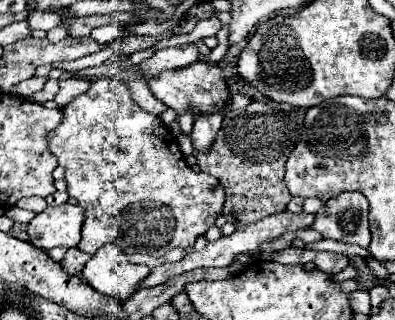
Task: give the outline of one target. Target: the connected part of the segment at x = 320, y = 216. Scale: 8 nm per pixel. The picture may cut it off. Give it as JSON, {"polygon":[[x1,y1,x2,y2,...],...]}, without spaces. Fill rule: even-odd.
{"polygon":[[345,192,343,198,331,198,315,214,313,228,323,238,341,240,345,244,359,244,361,248,369,246,371,232,367,222,367,198,363,194]]}

